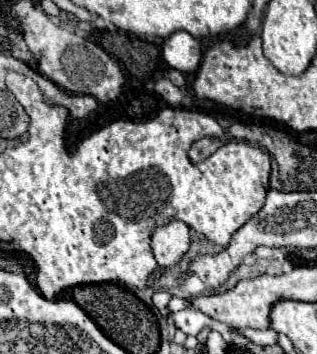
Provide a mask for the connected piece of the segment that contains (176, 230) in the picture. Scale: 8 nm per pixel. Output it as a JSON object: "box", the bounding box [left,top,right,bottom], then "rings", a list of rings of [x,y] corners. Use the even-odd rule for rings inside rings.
{"box":[151,220,191,268],"rings":[[[173,220],[161,228],[157,228],[153,232],[151,238],[151,246],[153,246],[153,254],[159,262],[159,266],[169,268],[173,264],[179,264],[179,260],[189,252],[191,246],[191,238],[189,238],[189,226]]]}

